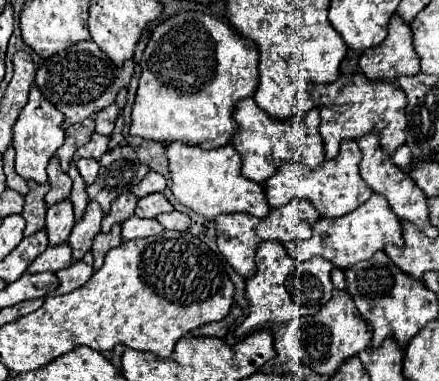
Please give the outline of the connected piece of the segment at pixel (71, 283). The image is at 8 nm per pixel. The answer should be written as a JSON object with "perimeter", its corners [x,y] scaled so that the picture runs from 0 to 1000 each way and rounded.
{"perimeter":[[[189,680],[171,685],[162,701],[153,701],[144,711],[130,711],[130,727],[134,727],[139,748],[130,753],[130,764],[121,764],[121,774],[162,769],[166,759],[194,748],[207,722],[212,722],[212,701],[207,696],[198,696]]]}

